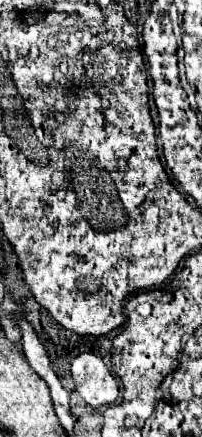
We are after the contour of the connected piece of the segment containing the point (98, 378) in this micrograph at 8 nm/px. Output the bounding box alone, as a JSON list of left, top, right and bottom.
[71,354,119,406]

